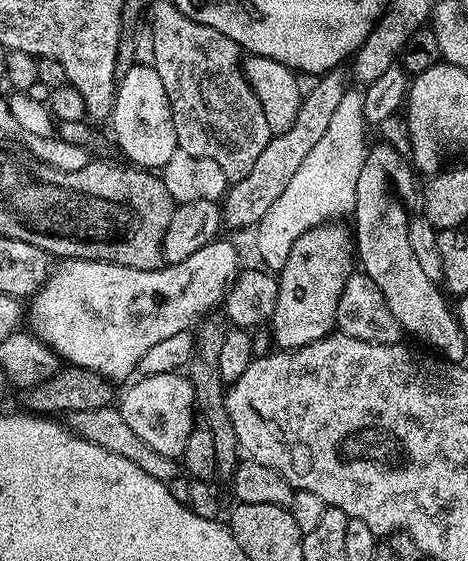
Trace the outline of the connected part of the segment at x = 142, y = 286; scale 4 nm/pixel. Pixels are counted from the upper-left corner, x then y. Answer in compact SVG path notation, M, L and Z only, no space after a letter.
M217 238L211 244L202 246L202 250L190 254L186 262L154 270L134 270L130 266L97 260L64 260L61 268L59 265L40 287L40 291L31 297L31 331L43 344L55 350L61 361L77 368L94 370L113 382L124 380L131 372L135 373L139 369L142 354L146 354L150 346L162 342L162 338L195 329L198 322L223 305L228 285L236 279L237 272L242 268L235 246L224 239Z

